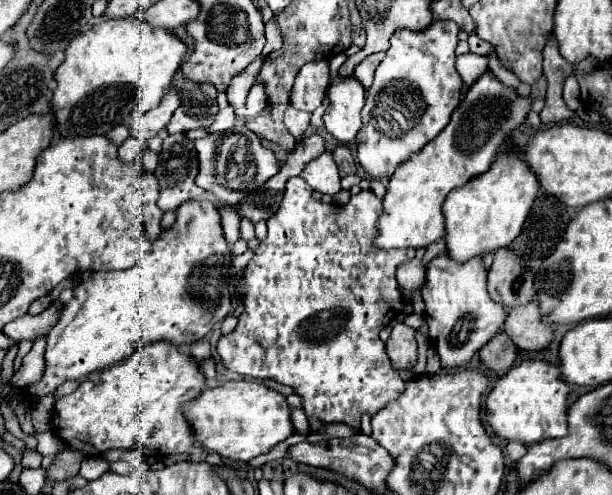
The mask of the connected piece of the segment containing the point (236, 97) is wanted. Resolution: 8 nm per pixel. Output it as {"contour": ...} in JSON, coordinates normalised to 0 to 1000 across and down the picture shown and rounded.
{"contour":[[[422,115],[408,135],[402,135],[402,143],[395,143],[392,152],[386,152],[386,160],[379,160],[376,176],[369,180],[373,208],[376,208],[382,220],[392,216],[392,204],[399,200],[399,188],[405,188],[408,176],[415,172],[418,147],[422,147],[422,139],[425,139],[425,123],[428,123],[428,115]]]}

